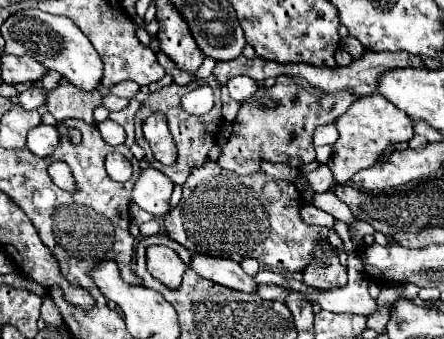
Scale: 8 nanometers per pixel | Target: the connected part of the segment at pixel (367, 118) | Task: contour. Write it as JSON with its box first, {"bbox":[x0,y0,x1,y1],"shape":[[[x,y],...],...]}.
{"bbox":[329,95,413,185],"shape":[[[367,95],[357,99],[339,121],[335,121],[335,127],[339,131],[339,139],[333,145],[331,159],[329,159],[329,169],[333,171],[335,185],[347,183],[357,171],[371,167],[375,159],[389,147],[401,141],[409,141],[413,137],[413,125],[407,119],[405,113],[395,109],[383,95]]]}

